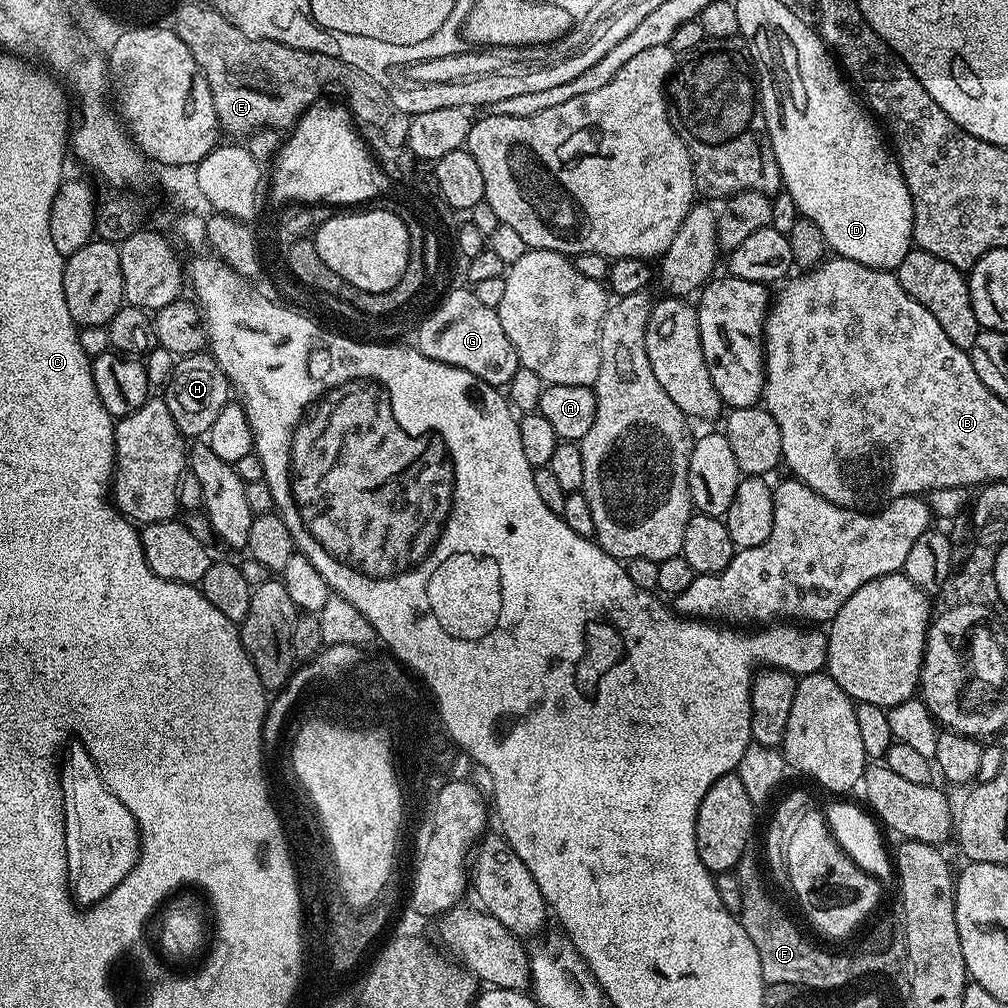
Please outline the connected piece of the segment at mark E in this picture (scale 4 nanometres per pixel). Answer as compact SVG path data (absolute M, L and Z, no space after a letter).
M207 3L183 4L175 9L174 30L178 38L182 38L186 46L190 46L190 54L194 54L194 62L198 62L200 72L210 86L210 98L214 98L214 114L218 114L220 130L225 137L246 138L259 128L291 129L321 98L339 98L352 113L352 122L356 125L357 132L368 143L377 160L391 162L405 155L410 134L410 118L402 114L402 110L398 110L394 102L390 102L386 90L382 90L382 86L378 86L378 82L374 82L374 78L367 71L359 72L355 63L330 58L330 54L298 50L294 46L286 46L273 40L252 40L241 29L239 32L236 29L239 27L233 21L225 20L217 8Z

